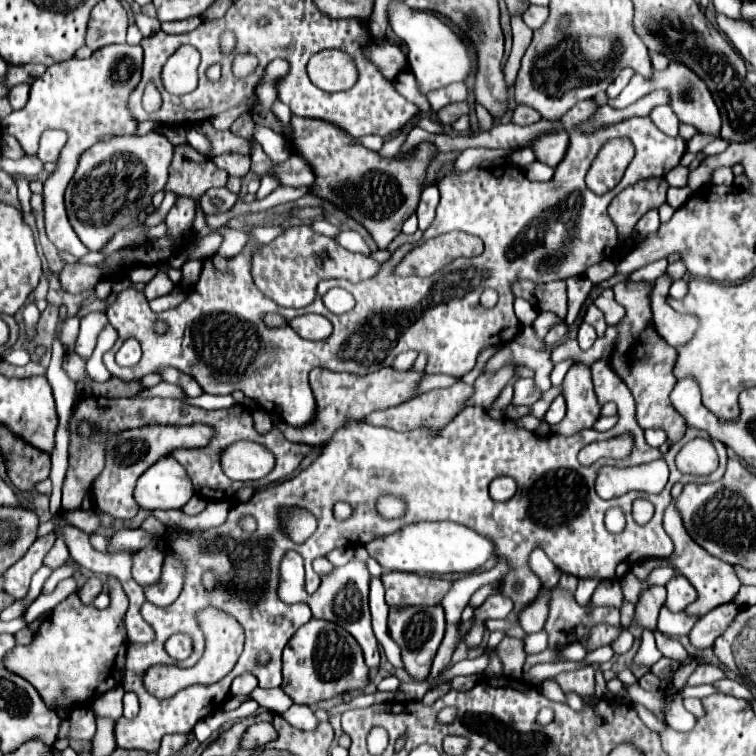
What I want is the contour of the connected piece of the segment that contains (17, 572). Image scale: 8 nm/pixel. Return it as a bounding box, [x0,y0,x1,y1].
[3,534,55,600]

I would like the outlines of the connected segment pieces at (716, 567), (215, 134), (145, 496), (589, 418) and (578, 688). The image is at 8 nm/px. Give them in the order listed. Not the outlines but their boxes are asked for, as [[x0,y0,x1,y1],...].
[[631,504,741,618],[197,120,253,158],[133,456,195,510],[551,362,601,436],[555,668,595,696]]

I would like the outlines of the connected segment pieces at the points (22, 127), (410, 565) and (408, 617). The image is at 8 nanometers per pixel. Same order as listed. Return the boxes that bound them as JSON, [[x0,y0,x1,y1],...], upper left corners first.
[[1,44,143,258],[367,522,493,574],[389,604,445,680]]

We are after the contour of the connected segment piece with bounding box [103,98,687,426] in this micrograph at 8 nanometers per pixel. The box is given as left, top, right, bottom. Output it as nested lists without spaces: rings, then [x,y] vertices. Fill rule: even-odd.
[[[591,98],[577,102],[565,112],[565,116],[561,116],[561,124],[569,134],[569,148],[549,182],[531,182],[523,170],[513,166],[507,166],[503,174],[501,168],[473,168],[459,176],[445,174],[437,182],[441,202],[433,224],[423,232],[423,240],[451,230],[463,230],[485,242],[481,256],[457,258],[429,278],[395,276],[391,270],[413,248],[413,244],[403,244],[381,264],[377,276],[357,284],[349,280],[323,280],[319,282],[313,304],[293,310],[277,306],[253,284],[249,270],[251,252],[261,244],[251,238],[235,258],[221,258],[219,254],[205,258],[195,290],[191,290],[187,300],[173,310],[153,312],[141,290],[123,290],[117,302],[107,310],[107,318],[119,332],[117,344],[103,354],[107,370],[121,380],[141,380],[149,372],[171,366],[191,374],[209,394],[231,394],[233,390],[241,390],[261,408],[265,404],[265,410],[281,416],[291,426],[305,426],[315,416],[315,398],[307,376],[317,366],[333,372],[369,374],[391,366],[397,354],[415,350],[430,356],[425,369],[427,373],[462,378],[474,368],[481,348],[509,342],[507,336],[497,334],[503,334],[509,326],[513,326],[513,338],[519,332],[519,320],[513,312],[513,280],[531,280],[535,284],[565,280],[583,274],[591,262],[597,264],[613,256],[617,250],[617,228],[607,214],[609,202],[637,180],[665,176],[685,154],[687,142],[681,136],[671,138],[663,134],[649,116],[627,118],[603,126],[593,134],[583,134],[581,124],[595,112],[597,102]],[[615,136],[629,136],[633,140],[635,158],[623,180],[607,194],[597,196],[585,186],[585,174],[601,146]],[[333,286],[341,286],[355,296],[357,306],[351,312],[337,316],[323,306],[321,296]],[[485,288],[495,288],[499,292],[499,302],[491,310],[485,310],[479,304],[479,296]],[[265,312],[281,312],[287,318],[315,312],[331,320],[333,332],[325,340],[305,340],[289,326],[275,330],[267,328],[261,320]],[[157,320],[167,322],[165,334],[155,332]],[[127,338],[135,338],[143,346],[143,358],[133,368],[121,368],[115,362],[115,354]]]

